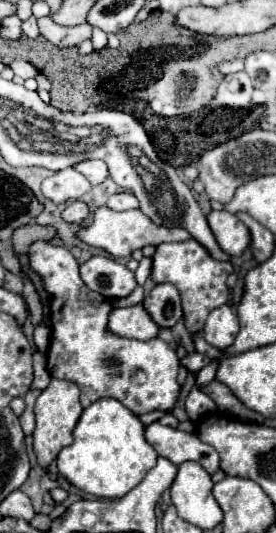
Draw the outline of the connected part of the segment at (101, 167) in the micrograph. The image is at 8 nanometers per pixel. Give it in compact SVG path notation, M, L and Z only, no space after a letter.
M87 159L87 161L81 161L75 165L77 171L81 171L91 185L99 185L103 183L107 177L109 177L109 169L103 161L97 161L97 159Z

